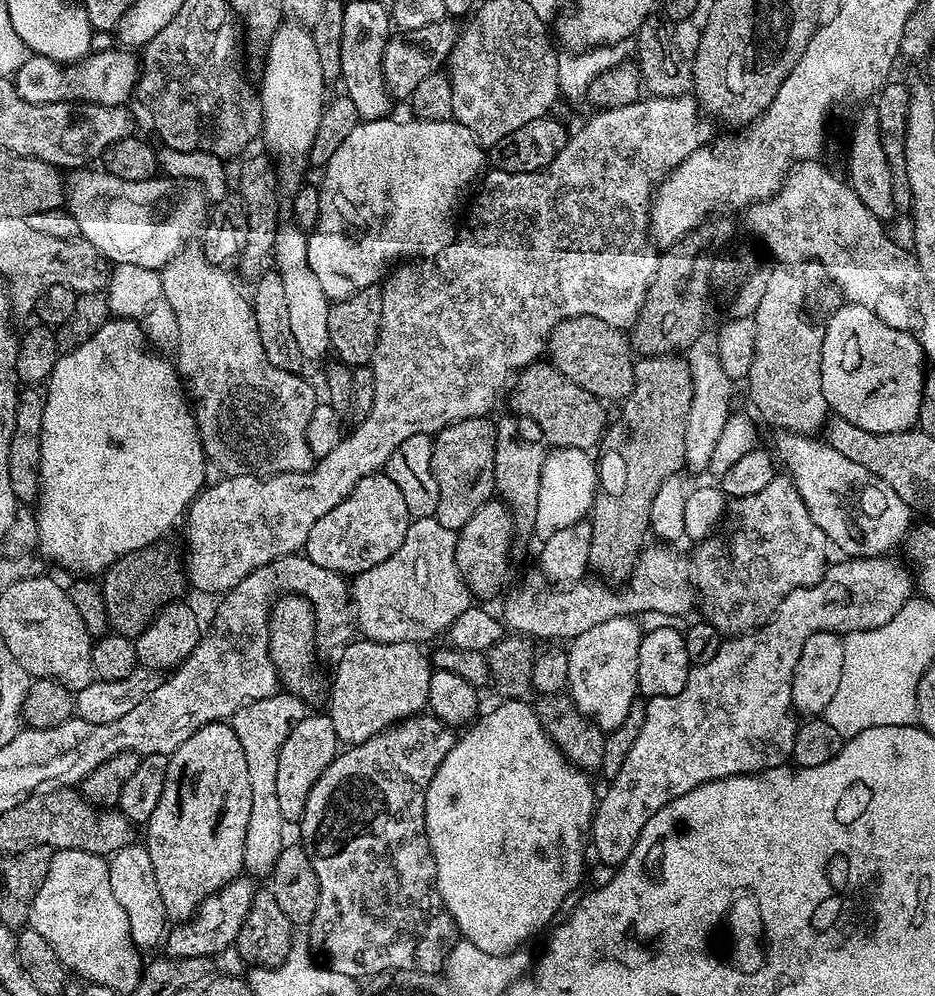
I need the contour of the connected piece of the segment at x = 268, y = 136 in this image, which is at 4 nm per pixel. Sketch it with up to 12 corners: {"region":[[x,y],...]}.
{"region":[[281,24],[260,120],[279,183],[304,172],[326,103],[311,31]]}

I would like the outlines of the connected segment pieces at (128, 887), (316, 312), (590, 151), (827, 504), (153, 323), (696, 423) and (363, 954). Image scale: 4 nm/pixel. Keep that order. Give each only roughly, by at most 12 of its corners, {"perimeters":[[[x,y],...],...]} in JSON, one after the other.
{"perimeters":[[[133,842],[108,860],[110,890],[141,950],[170,921],[154,862]],[[281,223],[272,247],[305,361],[330,352],[330,301],[308,236]],[[691,95],[489,171],[393,267],[374,406],[310,472],[189,504],[187,583],[299,553],[414,434],[488,416],[564,319],[631,329]],[[811,435],[775,455],[833,549],[884,556],[908,504]],[[115,265],[109,313],[153,349],[175,349],[178,318],[157,269]],[[715,335],[686,353],[694,398],[686,414],[687,471],[708,472],[734,411],[734,381]],[[453,729],[345,747],[306,802],[327,967],[428,972],[456,925],[426,790]]]}

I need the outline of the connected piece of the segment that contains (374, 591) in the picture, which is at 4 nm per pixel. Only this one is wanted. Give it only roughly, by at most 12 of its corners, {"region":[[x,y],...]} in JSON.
{"region":[[413,519],[358,573],[365,640],[420,644],[473,607],[457,533]]}

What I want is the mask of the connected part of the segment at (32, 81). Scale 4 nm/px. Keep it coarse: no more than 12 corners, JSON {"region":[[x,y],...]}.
{"region":[[112,48],[63,65],[29,55],[14,72],[31,104],[127,105],[142,71]]}

